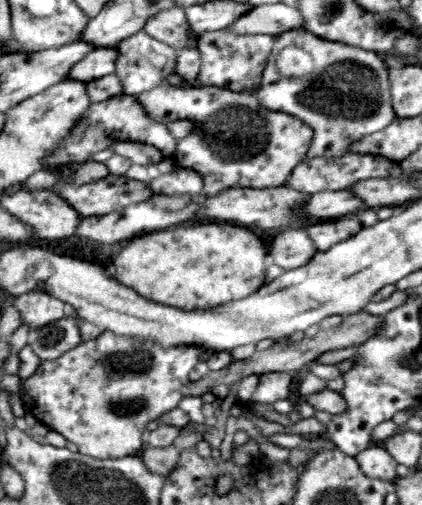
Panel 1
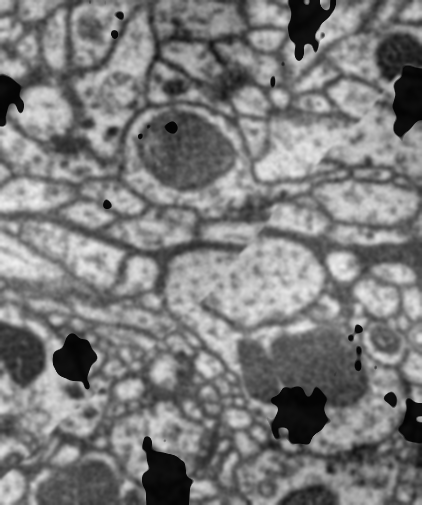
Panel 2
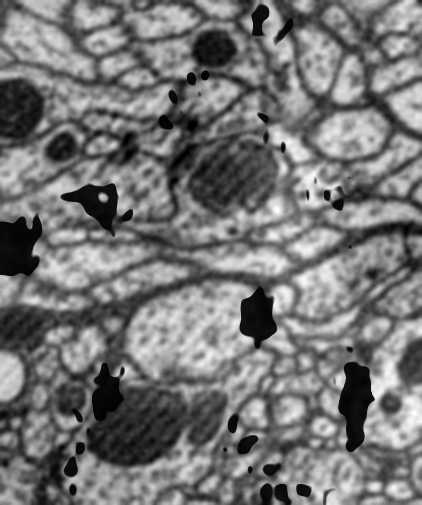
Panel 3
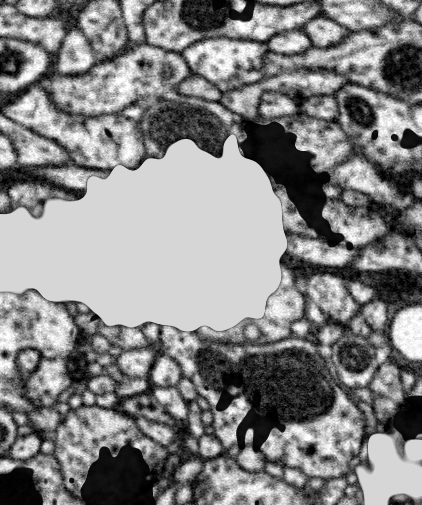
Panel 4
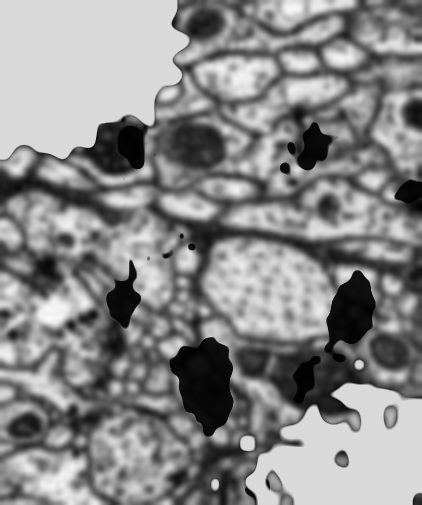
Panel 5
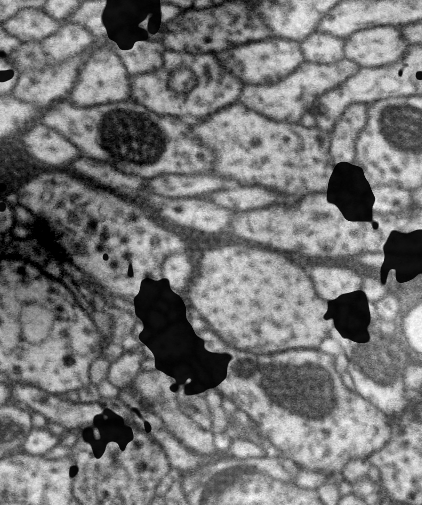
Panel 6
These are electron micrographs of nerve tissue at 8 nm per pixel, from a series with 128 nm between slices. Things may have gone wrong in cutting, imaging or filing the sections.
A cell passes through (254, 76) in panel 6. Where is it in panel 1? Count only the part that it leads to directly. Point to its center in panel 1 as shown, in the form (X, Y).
(270, 21)

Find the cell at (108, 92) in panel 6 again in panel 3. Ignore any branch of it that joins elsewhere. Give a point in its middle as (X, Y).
(348, 90)

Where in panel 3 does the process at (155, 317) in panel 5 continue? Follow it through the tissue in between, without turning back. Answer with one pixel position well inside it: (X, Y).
(301, 384)

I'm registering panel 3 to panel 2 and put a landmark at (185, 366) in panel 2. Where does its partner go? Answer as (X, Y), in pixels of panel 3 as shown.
(273, 415)

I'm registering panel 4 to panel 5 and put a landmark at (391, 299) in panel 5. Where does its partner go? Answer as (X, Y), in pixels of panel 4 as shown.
(358, 302)

